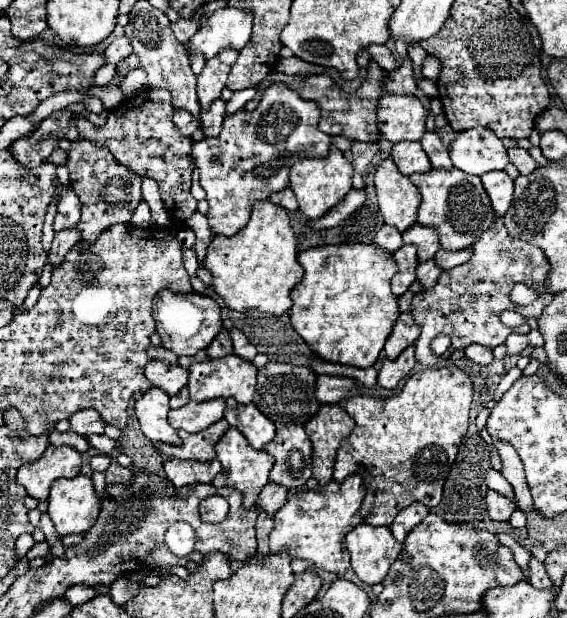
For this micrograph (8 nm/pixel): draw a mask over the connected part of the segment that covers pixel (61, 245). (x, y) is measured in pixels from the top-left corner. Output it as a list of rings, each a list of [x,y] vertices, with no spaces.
[[[69,227],[69,229],[61,229],[55,233],[51,251],[49,251],[49,263],[55,267],[63,261],[63,255],[81,239],[81,233],[77,227]]]

